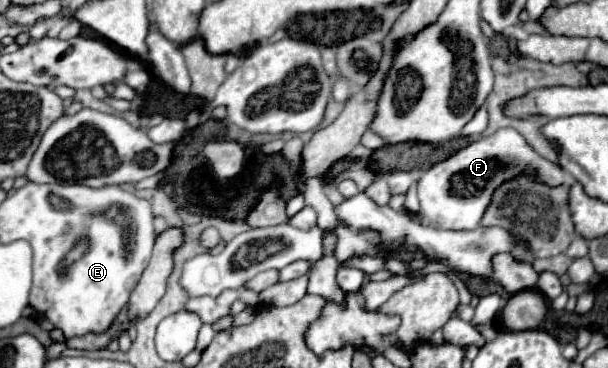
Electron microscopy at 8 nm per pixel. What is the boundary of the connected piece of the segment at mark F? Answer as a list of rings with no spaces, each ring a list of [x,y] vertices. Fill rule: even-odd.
[[[500,129],[492,137],[472,141],[468,147],[422,173],[418,183],[422,215],[430,225],[436,225],[438,229],[474,231],[486,205],[490,203],[494,189],[502,181],[514,179],[522,173],[534,173],[548,185],[560,185],[568,181],[568,173],[540,157],[530,145],[526,145],[522,135],[518,135],[514,129]]]

